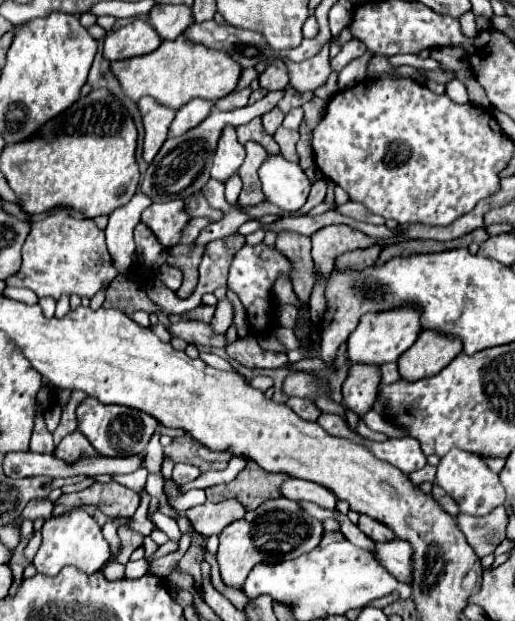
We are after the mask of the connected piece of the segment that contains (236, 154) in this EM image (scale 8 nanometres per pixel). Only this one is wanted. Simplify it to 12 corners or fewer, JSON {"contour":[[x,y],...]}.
{"contour":[[235,128],[219,138],[211,178],[227,182],[237,174],[245,148]]}

